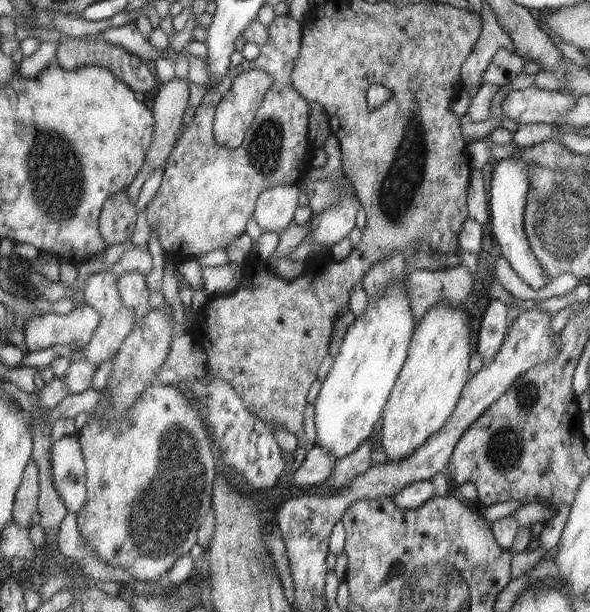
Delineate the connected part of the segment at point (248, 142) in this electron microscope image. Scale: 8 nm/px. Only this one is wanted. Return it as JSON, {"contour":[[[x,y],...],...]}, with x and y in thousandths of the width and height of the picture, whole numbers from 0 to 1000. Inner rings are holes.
{"contour":[[[469,26],[466,36],[456,44],[459,62],[444,77],[439,93],[424,103],[412,96],[388,116],[385,129],[376,129],[366,142],[351,145],[337,175],[331,180],[329,196],[314,209],[286,255],[266,319],[249,332],[253,364],[263,374],[269,374],[273,400],[286,417],[302,425],[332,423],[351,417],[361,407],[385,405],[392,394],[405,391],[419,377],[419,364],[425,355],[431,355],[434,332],[446,312],[478,302],[500,302],[510,292],[514,279],[524,276],[524,263],[531,258],[531,253],[524,250],[524,240],[527,240],[524,237],[524,178],[527,175],[524,175],[524,165],[514,160],[514,154],[500,147],[492,129],[492,118],[500,113],[500,103],[508,90],[514,46],[514,36],[493,26]],[[420,111],[459,118],[469,134],[453,150],[414,234],[398,243],[378,240],[361,229],[361,191],[380,155],[400,132],[400,126]]]}

